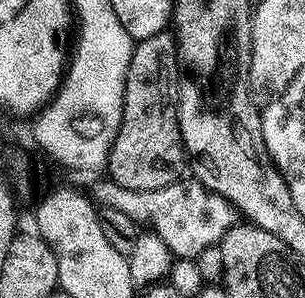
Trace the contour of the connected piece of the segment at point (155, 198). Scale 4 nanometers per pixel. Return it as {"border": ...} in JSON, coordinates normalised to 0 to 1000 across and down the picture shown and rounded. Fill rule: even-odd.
{"border":[[[626,591],[515,638],[430,638],[400,631],[364,604],[341,604],[328,624],[325,688],[387,698],[387,711],[413,711],[413,725],[452,752],[489,752],[518,792],[531,792],[544,832],[557,832],[580,869],[643,869],[675,832],[711,822],[751,765],[780,745],[777,721],[744,671],[689,648]]]}

